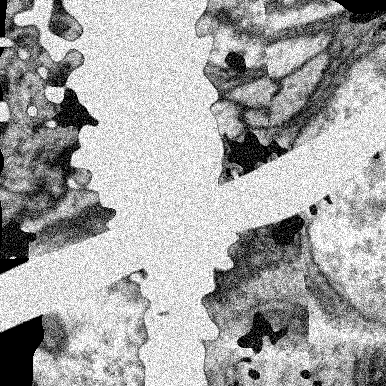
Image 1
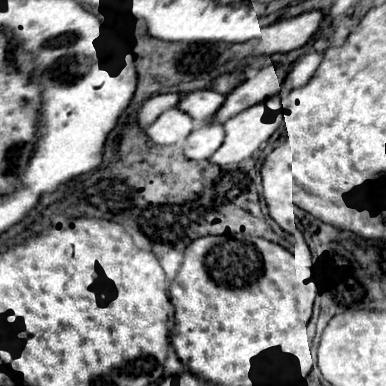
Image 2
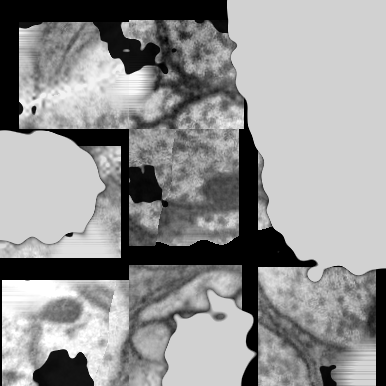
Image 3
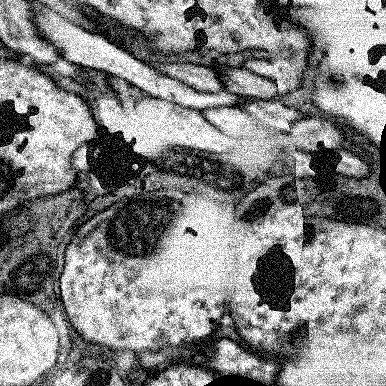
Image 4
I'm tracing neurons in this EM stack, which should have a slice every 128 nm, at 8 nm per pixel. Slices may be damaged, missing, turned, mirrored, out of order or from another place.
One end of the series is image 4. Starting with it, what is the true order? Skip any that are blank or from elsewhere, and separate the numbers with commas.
4, 2, 3, 1

